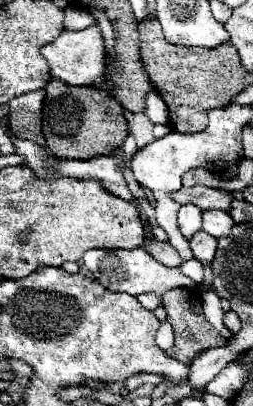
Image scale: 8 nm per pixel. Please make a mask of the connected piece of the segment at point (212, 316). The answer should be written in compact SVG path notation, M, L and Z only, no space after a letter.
M207 290L203 294L203 314L207 316L207 320L213 324L213 328L223 336L223 338L231 338L233 334L223 326L223 308L221 308L221 298L213 292Z

